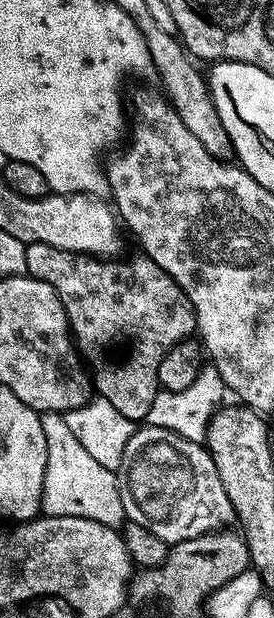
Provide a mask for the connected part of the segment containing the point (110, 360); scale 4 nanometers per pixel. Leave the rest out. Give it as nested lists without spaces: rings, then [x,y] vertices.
[[[41,242],[26,245],[28,274],[50,284],[54,292],[58,292],[68,317],[68,329],[75,349],[78,354],[80,350],[81,356],[88,361],[87,369],[95,393],[114,404],[122,416],[137,424],[147,419],[150,404],[154,404],[154,396],[160,386],[158,364],[162,364],[162,356],[174,344],[196,334],[196,313],[192,311],[184,290],[178,288],[176,281],[165,270],[158,268],[154,260],[147,256],[139,257],[116,262],[120,260],[93,258],[90,254],[59,250]]]

